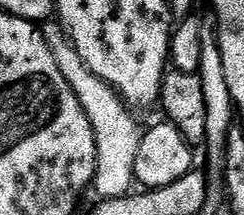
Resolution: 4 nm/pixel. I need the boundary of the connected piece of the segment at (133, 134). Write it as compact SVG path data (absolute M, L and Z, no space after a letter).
M46 24L43 32L51 55L55 55L55 63L59 63L59 71L63 71L63 79L71 83L71 91L75 91L83 111L87 111L87 119L93 128L97 166L92 188L97 189L96 196L101 199L130 196L135 189L135 155L139 155L143 132L143 125L137 122L138 114L121 100L121 96L108 83L99 79L99 75L95 75L83 59L79 59L79 51L75 51L69 42L69 34L60 24Z

